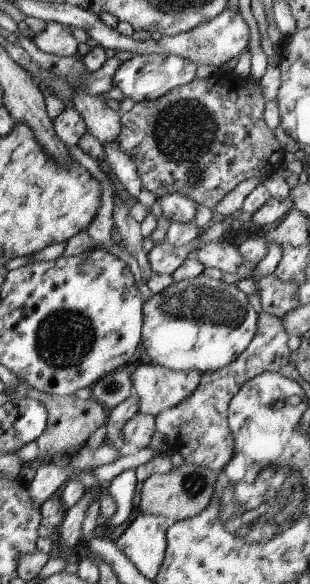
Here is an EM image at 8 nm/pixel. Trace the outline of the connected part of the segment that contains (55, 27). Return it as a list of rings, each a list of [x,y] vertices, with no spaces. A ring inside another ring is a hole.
[[[45,22],[46,27],[38,34],[31,33],[30,39],[44,54],[58,58],[70,58],[76,52],[77,42],[70,36],[68,25]]]

